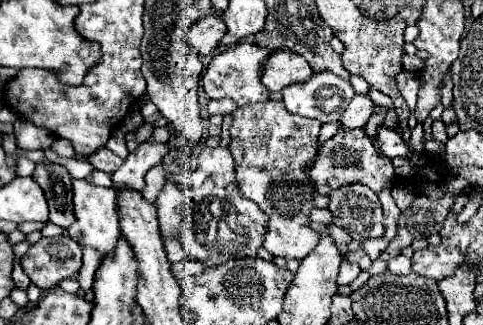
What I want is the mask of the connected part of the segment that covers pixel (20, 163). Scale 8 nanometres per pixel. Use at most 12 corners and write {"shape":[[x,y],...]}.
{"shape":[[25,157],[17,161],[19,177],[32,176],[35,163]]}

